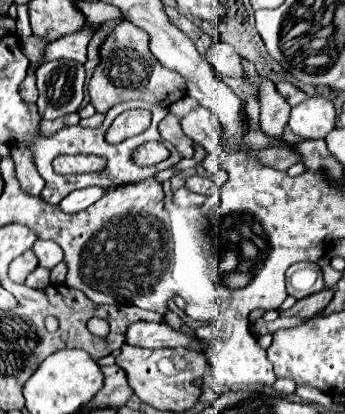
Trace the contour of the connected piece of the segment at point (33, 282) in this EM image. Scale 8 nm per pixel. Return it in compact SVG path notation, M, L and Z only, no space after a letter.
M37 266L37 268L25 278L25 284L31 286L31 288L45 288L47 284L51 284L51 282L49 282L49 270Z

